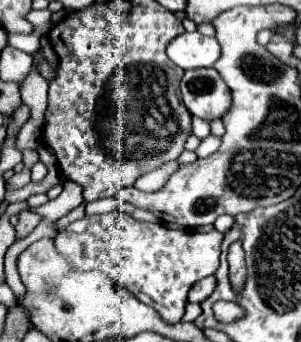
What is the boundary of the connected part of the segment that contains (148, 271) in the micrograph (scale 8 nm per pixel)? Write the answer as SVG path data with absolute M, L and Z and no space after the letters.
M115 198L89 202L85 206L85 218L91 218L87 230L81 234L61 232L55 238L57 250L67 260L71 260L71 268L79 268L85 272L99 270L121 290L131 292L137 300L155 308L165 322L179 322L187 304L189 288L197 280L215 274L219 268L223 234L217 230L199 234L171 230L161 224L139 222L129 214L119 212L119 200Z

